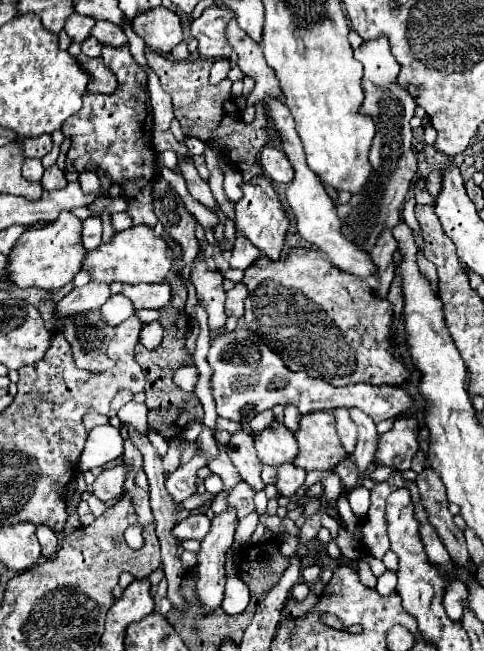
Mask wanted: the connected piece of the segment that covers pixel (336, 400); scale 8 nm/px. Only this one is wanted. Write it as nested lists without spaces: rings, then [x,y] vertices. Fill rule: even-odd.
[[[244,327],[218,335],[218,339],[210,343],[208,363],[214,371],[212,389],[218,415],[240,423],[246,429],[250,429],[250,419],[254,415],[274,405],[292,403],[298,407],[300,413],[332,411],[336,407],[358,407],[364,413],[368,413],[374,419],[374,423],[394,419],[412,405],[410,395],[394,385],[356,383],[346,387],[332,387],[322,379],[308,377],[306,373],[294,373],[284,365],[284,361],[276,353],[272,353],[264,343],[258,341],[258,337],[252,331]]]

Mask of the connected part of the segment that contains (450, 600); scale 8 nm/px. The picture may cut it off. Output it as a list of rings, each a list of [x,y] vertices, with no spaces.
[[[450,581],[444,595],[444,609],[452,621],[462,621],[464,601],[466,601],[466,587],[460,581]]]

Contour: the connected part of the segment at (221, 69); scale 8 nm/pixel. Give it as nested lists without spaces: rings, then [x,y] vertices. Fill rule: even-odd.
[[[218,59],[218,61],[214,61],[212,71],[210,71],[210,83],[220,83],[222,79],[226,79],[228,71],[230,71],[230,61],[228,61],[228,59]]]

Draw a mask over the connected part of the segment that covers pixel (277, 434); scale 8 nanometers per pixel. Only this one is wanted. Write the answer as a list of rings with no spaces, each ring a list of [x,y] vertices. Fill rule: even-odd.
[[[278,421],[270,423],[266,431],[258,431],[258,435],[254,435],[254,445],[258,451],[258,459],[264,465],[272,467],[290,463],[298,453],[298,445],[292,431]]]

